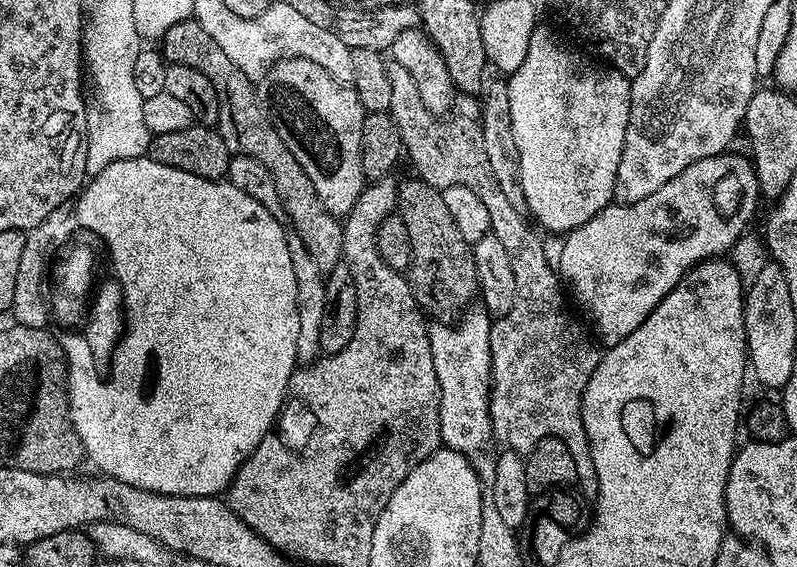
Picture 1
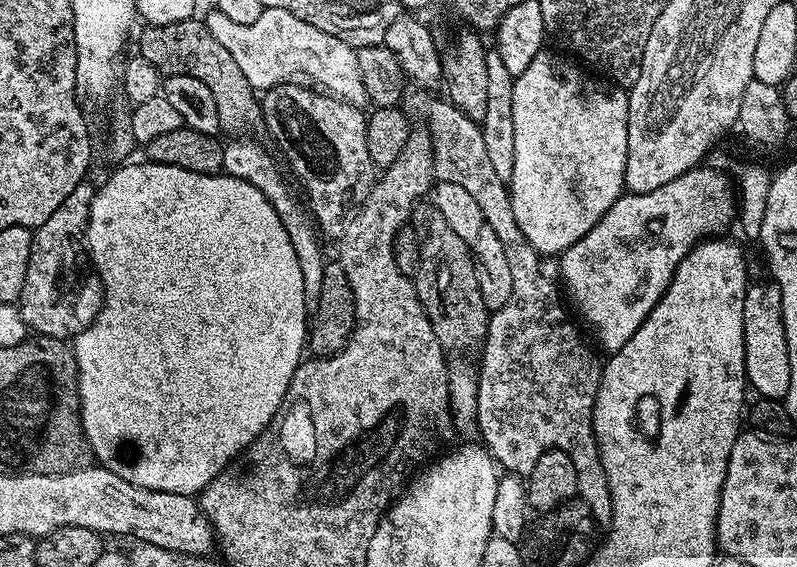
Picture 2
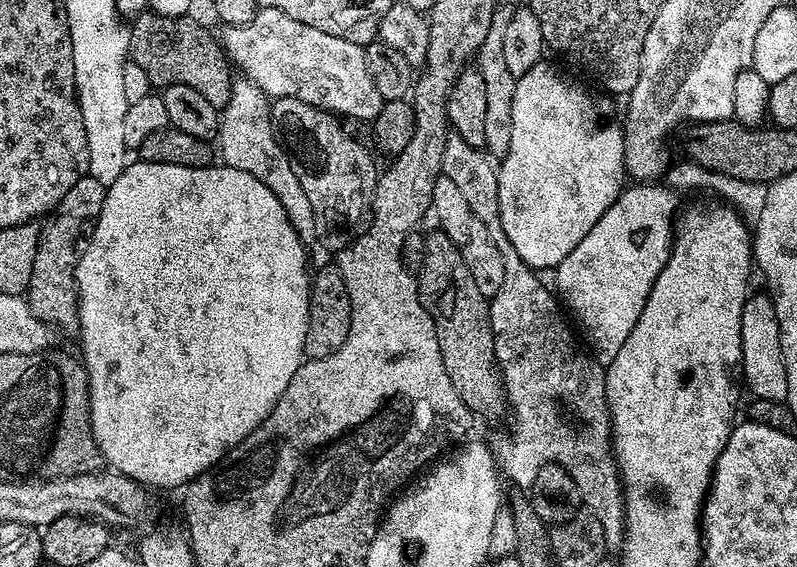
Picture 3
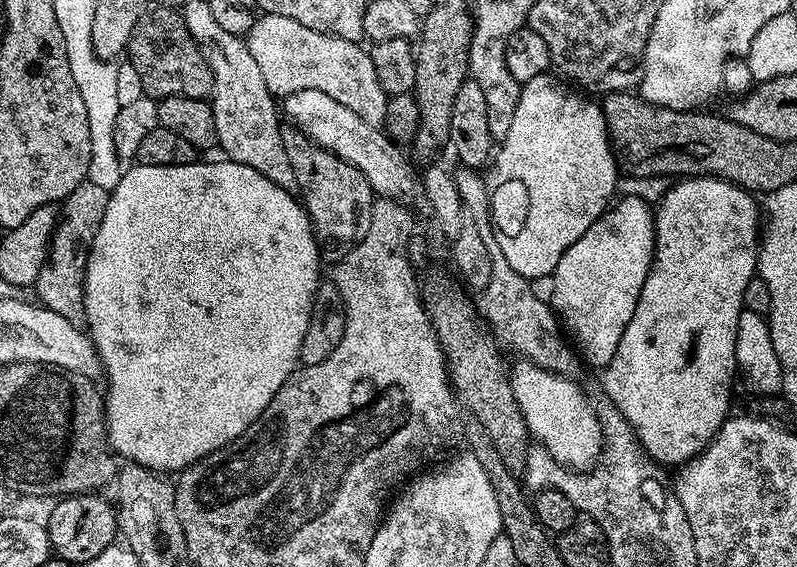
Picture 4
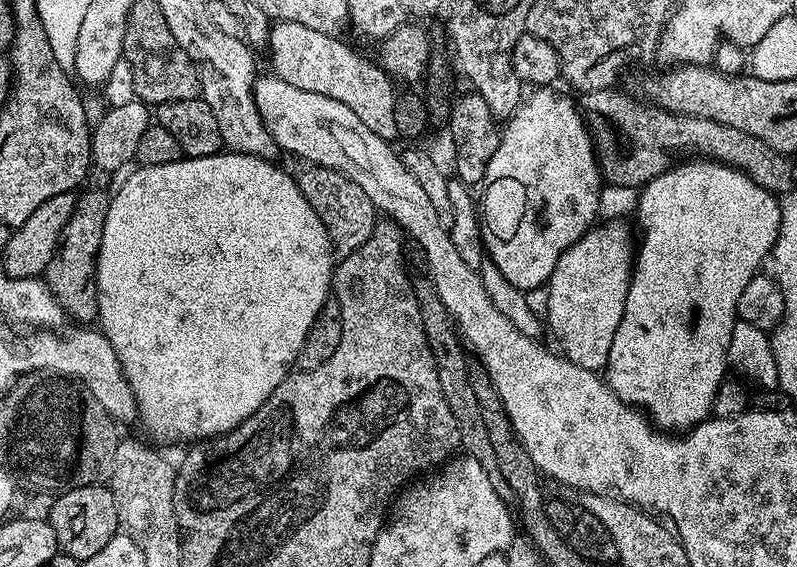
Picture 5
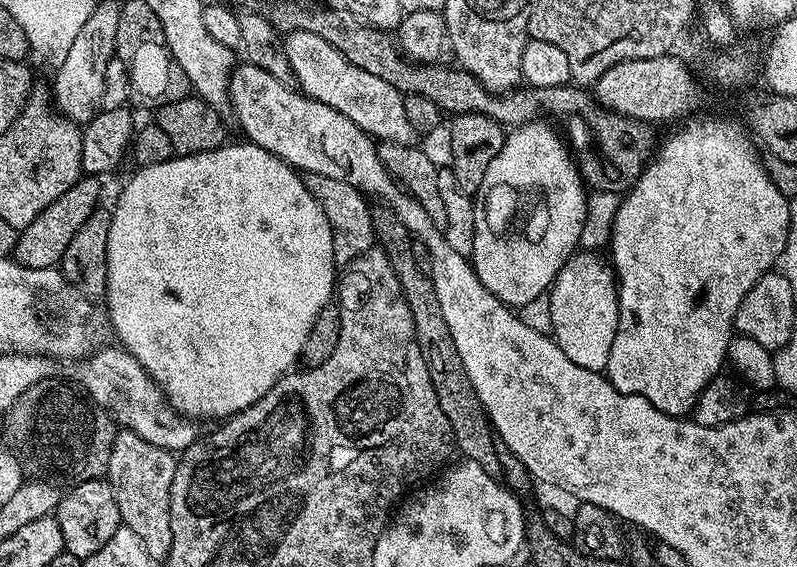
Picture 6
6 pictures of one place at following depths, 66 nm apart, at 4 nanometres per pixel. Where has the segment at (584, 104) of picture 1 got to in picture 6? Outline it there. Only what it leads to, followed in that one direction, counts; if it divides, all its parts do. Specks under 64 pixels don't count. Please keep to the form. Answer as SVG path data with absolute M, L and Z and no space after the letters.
M540 118L530 120L527 124L513 127L505 135L502 150L498 150L494 162L490 162L490 170L486 170L486 178L482 178L482 186L478 193L479 207L477 207L474 218L474 250L470 257L472 268L482 282L482 286L513 310L520 310L523 304L534 303L540 295L541 299L551 289L552 284L556 281L556 275L562 270L564 263L581 247L582 228L587 218L589 193L586 191L584 179L580 177L580 169L576 166L573 153L566 143L565 137L551 123L543 124L542 121L543 119Z

